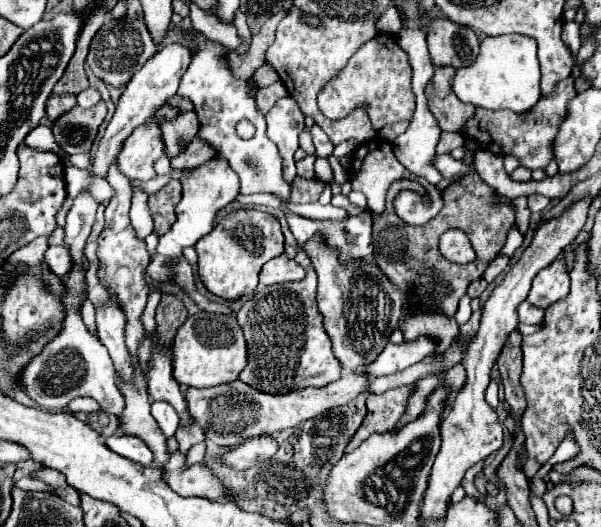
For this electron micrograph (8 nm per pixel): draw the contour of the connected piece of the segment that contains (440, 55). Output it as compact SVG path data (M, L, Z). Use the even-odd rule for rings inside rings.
M432 18L426 26L426 40L428 40L428 50L430 50L430 58L434 66L452 66L452 68L462 68L474 62L474 58L478 56L478 38L474 34L472 28L468 26L460 26L454 24L448 18Z

